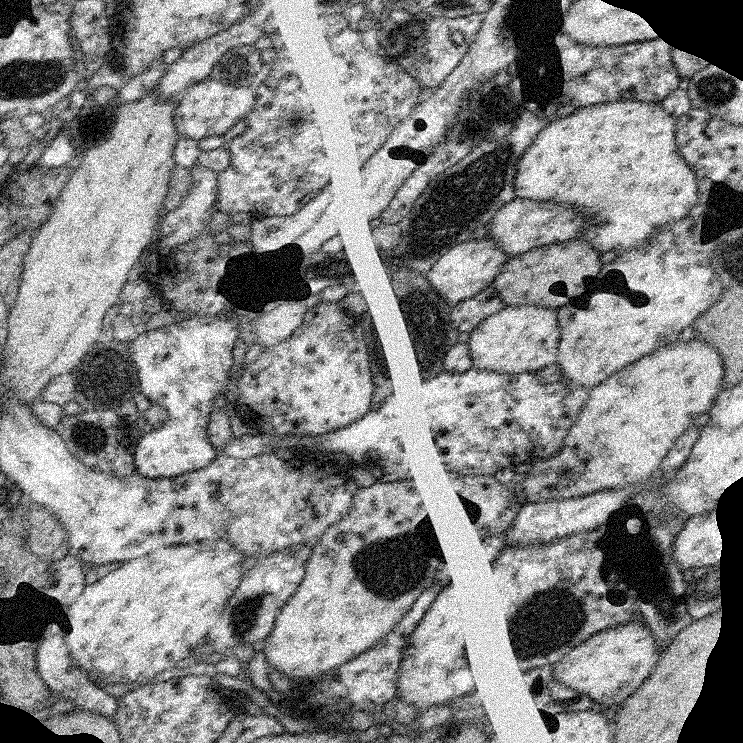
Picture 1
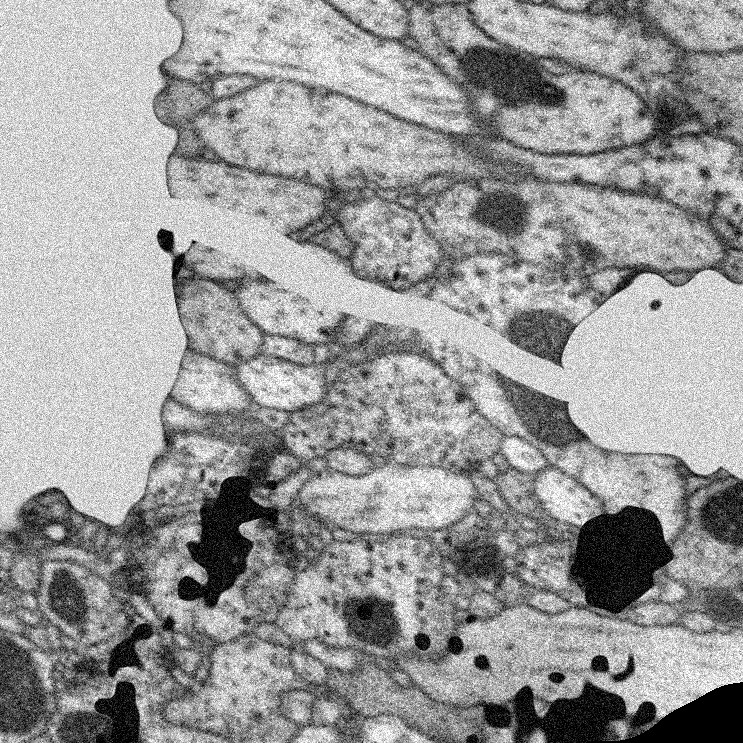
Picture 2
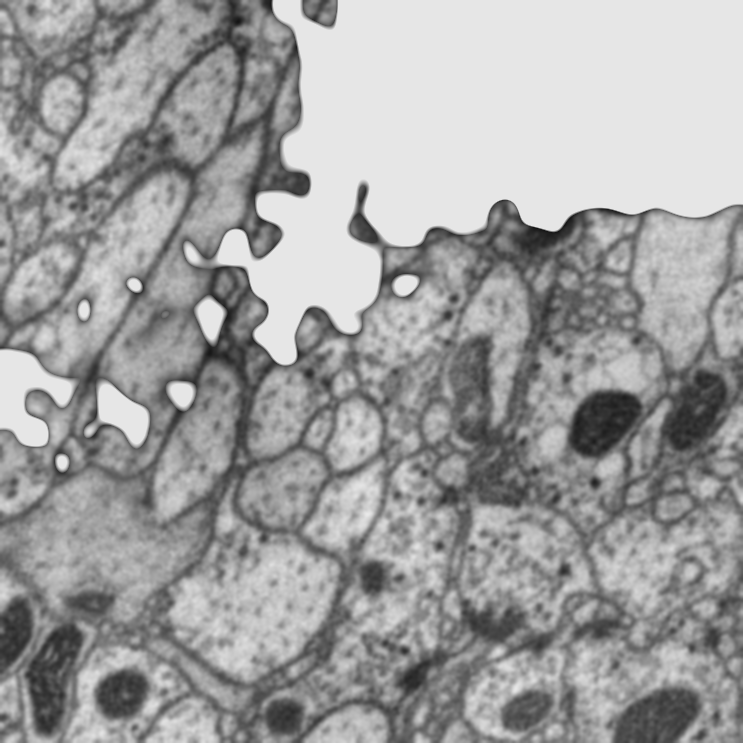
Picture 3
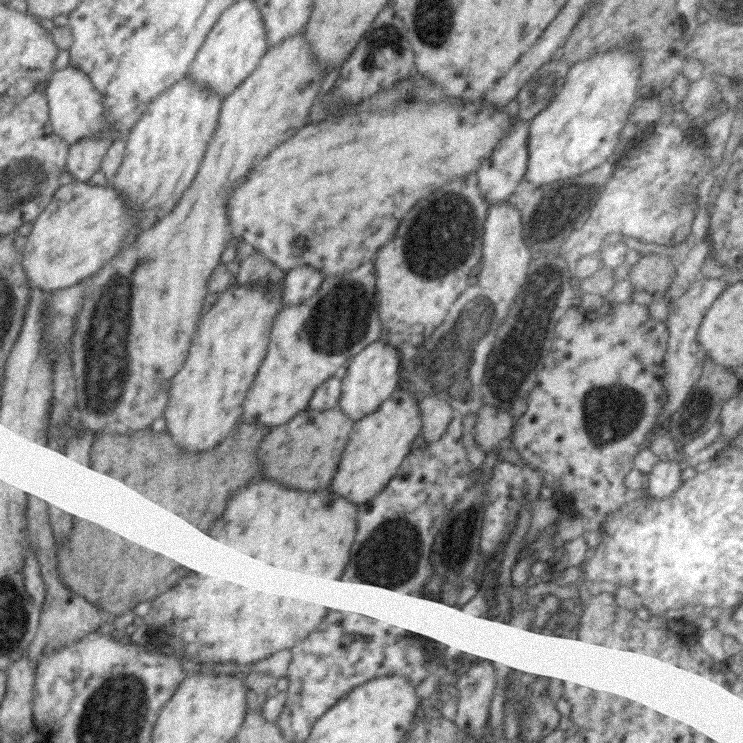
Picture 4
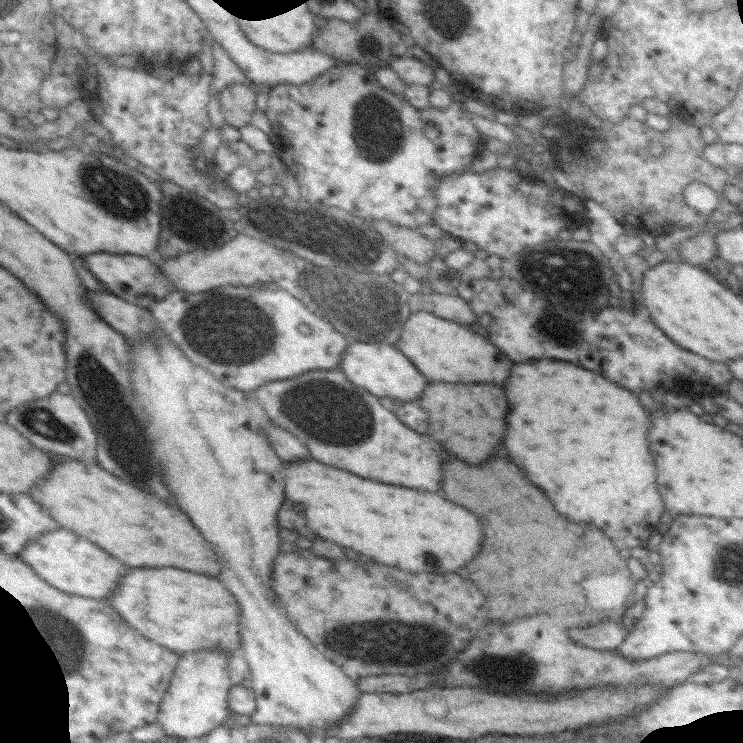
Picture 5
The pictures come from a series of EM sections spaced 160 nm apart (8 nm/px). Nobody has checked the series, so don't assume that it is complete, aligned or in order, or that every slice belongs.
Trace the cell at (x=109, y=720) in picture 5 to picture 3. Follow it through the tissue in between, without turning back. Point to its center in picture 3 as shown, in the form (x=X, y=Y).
(x=133, y=61)

